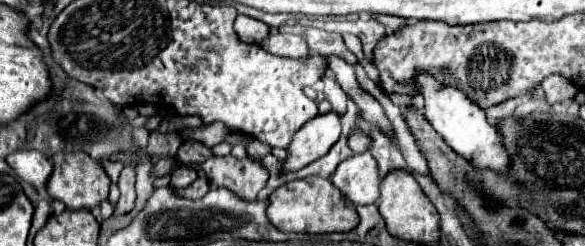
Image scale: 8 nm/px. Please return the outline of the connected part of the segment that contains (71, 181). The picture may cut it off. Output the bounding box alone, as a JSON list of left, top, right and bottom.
[46,152,110,210]

